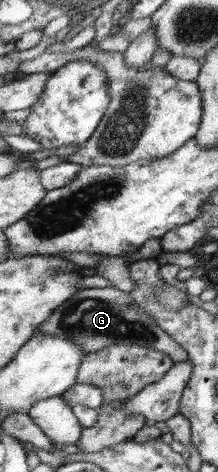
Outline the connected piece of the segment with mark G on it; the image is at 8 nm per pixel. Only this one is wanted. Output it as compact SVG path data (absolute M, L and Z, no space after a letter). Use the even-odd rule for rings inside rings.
M112 286L80 289L68 302L54 309L53 316L40 329L48 335L74 339L74 343L78 343L86 354L98 351L108 344L138 344L168 354L174 363L189 360L187 352L148 313L136 310L130 293Z

